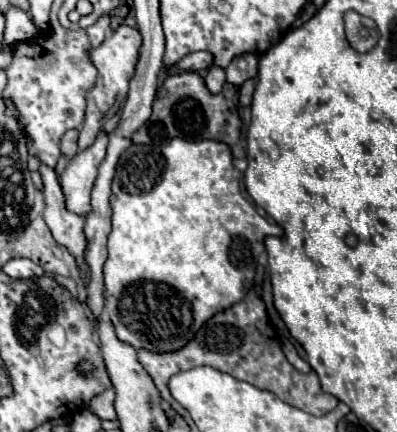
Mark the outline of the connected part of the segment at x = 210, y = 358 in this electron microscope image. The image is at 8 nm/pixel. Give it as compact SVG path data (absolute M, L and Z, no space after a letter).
M252 288L242 302L212 316L208 320L208 324L204 324L204 328L200 328L200 332L194 336L194 340L190 340L180 352L170 352L168 356L156 356L152 352L138 352L140 364L152 376L162 398L168 400L172 406L174 406L174 398L168 390L170 376L184 372L184 370L200 368L200 366L210 366L210 368L216 368L220 372L234 376L236 380L244 380L260 390L274 392L280 400L284 400L308 414L324 416L324 414L332 412L338 404L338 398L334 398L332 394L326 394L320 388L320 380L318 380L316 372L302 374L286 360L284 352L280 350L280 342L276 340L276 334L266 318L268 318L266 304L264 304L262 296L256 292L256 288Z

